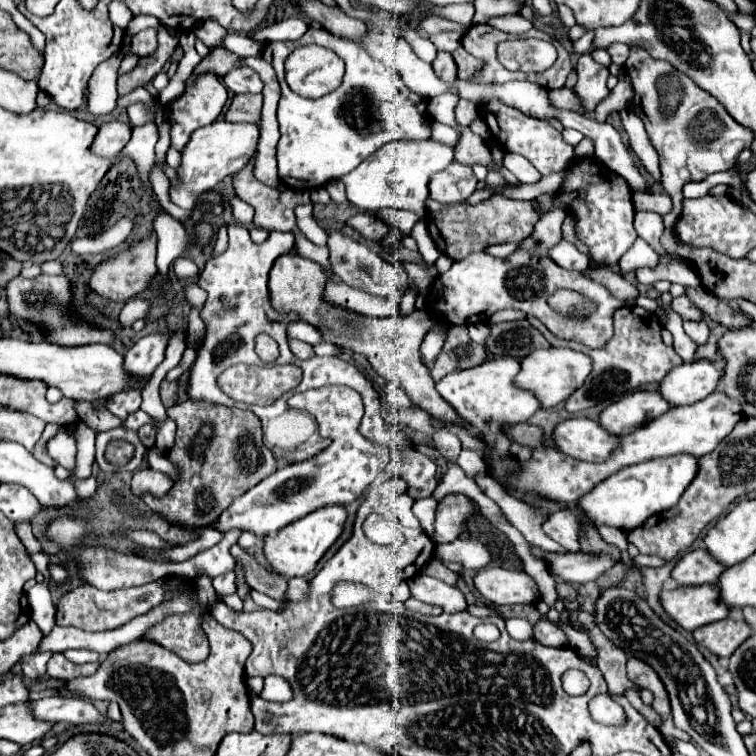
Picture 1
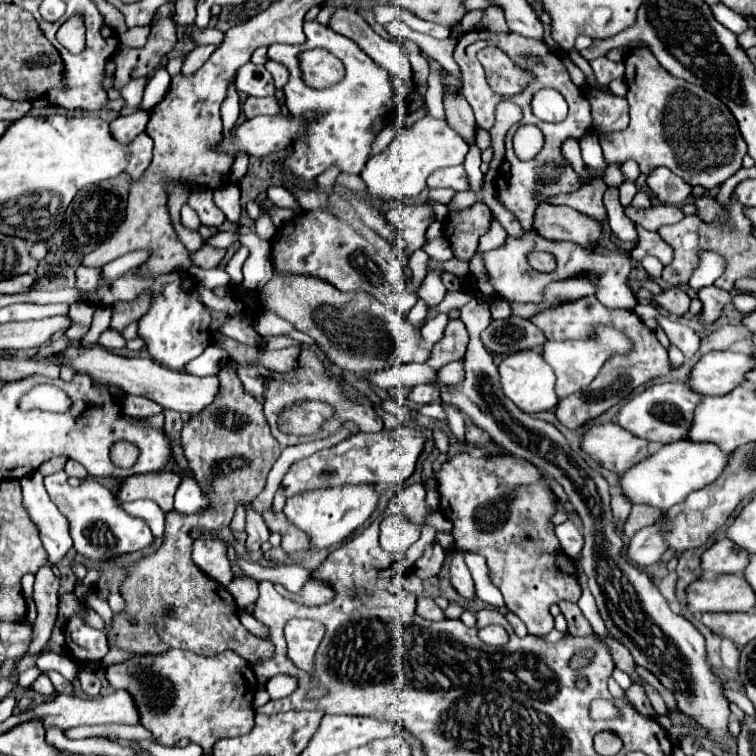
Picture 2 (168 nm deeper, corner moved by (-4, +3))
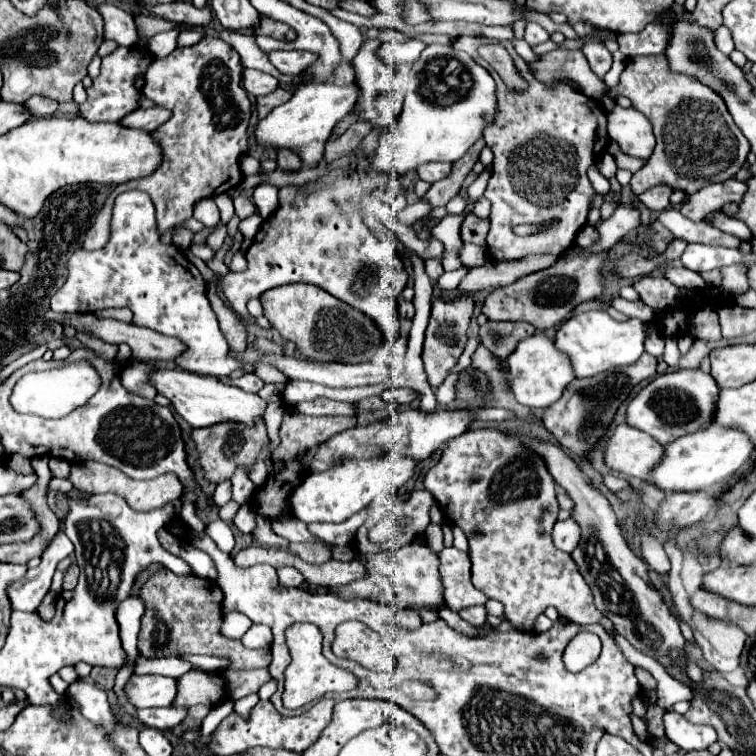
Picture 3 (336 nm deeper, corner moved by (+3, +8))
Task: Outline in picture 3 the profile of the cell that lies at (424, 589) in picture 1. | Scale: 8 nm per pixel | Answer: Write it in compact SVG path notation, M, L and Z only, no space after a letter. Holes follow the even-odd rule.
M471 607L471 609L465 609L461 613L461 617L467 619L469 623L473 623L473 625L483 625L485 619L487 619L487 611L485 611L485 607Z

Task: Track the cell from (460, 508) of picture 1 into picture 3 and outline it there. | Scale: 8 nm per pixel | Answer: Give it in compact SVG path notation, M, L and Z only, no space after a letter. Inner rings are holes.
M475 429L459 435L443 451L439 463L425 475L425 489L439 501L443 515L453 525L459 525L469 541L469 557L473 563L473 585L483 591L489 599L501 601L505 607L505 617L519 631L531 631L535 619L547 609L555 607L567 621L589 625L599 623L609 635L615 635L613 623L597 611L593 603L593 593L585 583L579 567L571 555L559 551L553 545L553 525L557 521L557 493L553 487L553 477L547 471L543 457L523 445L519 435L507 435L497 429Z

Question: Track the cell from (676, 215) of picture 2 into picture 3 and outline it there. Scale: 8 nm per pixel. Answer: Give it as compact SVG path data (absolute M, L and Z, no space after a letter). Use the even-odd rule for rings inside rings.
M735 179L707 185L699 193L695 193L683 201L681 213L685 217L691 217L693 221L703 221L705 215L719 211L725 203L731 203L731 201L739 203L741 197L745 195L745 191L747 191L747 183L735 181Z

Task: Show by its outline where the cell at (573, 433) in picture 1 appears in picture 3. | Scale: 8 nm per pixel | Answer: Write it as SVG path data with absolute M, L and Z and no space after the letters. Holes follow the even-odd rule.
M619 425L607 439L607 465L645 481L649 481L653 467L661 463L665 453L665 447L659 441L631 425Z

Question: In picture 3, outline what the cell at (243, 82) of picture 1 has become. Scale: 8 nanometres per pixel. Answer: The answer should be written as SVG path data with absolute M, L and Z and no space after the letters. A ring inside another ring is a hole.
M245 69L243 71L243 87L247 89L247 93L253 93L255 97L259 95L269 95L277 89L277 79L267 75L267 73L261 73L257 69Z

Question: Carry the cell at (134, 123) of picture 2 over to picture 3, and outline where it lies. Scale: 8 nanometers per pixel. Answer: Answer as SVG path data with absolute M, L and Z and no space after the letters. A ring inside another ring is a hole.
M153 107L153 109L137 109L135 113L129 113L121 123L127 127L139 127L139 129L155 131L157 127L161 127L169 119L171 119L171 111L161 109L161 107Z

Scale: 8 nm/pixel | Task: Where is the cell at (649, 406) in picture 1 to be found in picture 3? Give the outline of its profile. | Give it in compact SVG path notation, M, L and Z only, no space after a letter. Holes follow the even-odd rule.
M679 369L675 373L657 375L639 391L639 395L627 407L627 423L649 433L661 445L667 445L679 437L705 429L713 419L717 399L719 385L711 373L703 373L701 369Z

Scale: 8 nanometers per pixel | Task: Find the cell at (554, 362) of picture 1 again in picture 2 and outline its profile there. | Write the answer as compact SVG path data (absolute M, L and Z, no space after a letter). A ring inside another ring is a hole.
M600 328L596 340L570 340L570 342L546 342L542 348L542 358L552 366L556 374L556 394L558 398L566 398L580 388L586 388L594 376L598 374L600 366L604 364L610 354L624 354L630 350L630 340L614 328Z

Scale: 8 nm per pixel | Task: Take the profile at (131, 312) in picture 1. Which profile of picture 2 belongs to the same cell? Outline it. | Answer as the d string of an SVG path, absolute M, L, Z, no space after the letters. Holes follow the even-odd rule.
M109 328L101 334L98 344L107 350L113 351L125 347L126 340L119 331Z

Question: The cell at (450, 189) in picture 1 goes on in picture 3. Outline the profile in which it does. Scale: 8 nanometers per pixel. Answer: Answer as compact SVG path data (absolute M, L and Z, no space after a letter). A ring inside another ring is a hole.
M425 163L425 165L419 165L417 173L423 181L427 183L435 183L443 177L447 177L451 171L451 163Z

